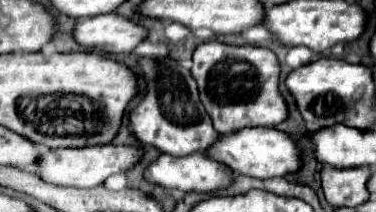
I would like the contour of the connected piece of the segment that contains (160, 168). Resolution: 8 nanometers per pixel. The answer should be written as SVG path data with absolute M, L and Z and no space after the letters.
M163 154L147 168L145 178L157 186L177 188L183 192L215 192L233 184L229 166L203 154L183 158Z

